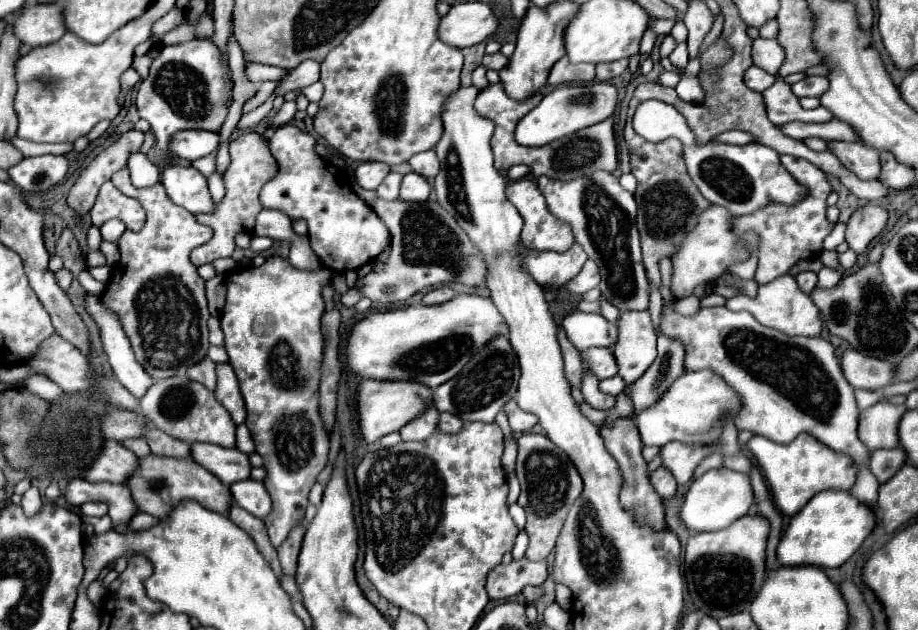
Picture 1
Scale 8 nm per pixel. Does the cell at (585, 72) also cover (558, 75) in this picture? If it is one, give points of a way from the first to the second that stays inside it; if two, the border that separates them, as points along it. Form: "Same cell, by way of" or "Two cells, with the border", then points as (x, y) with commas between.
Same cell, by way of (571, 72)

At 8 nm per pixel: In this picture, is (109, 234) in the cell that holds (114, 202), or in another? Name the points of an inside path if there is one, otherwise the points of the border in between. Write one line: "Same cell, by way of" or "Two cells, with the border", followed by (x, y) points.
Two cells, with the border (100, 227), (103, 224), (105, 224), (107, 220), (119, 219), (126, 224), (126, 229)

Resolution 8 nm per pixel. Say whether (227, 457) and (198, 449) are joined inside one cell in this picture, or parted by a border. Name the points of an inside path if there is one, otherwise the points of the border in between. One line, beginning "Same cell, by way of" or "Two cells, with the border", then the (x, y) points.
Same cell, by way of (212, 448)

